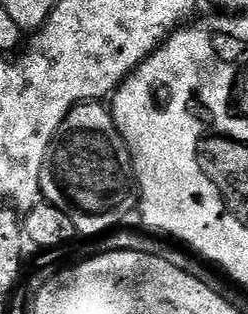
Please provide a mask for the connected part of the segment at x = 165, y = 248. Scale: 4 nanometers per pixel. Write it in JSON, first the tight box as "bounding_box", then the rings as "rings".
{"bounding_box":[27,229,226,292],"rings":[[[114,229],[100,236],[100,238],[75,238],[69,243],[64,243],[61,247],[50,247],[48,249],[38,250],[36,252],[37,256],[33,259],[33,264],[31,264],[30,267],[28,264],[27,279],[30,279],[33,285],[40,285],[45,282],[47,277],[61,274],[70,261],[80,261],[94,255],[100,255],[102,252],[106,251],[130,251],[131,253],[147,253],[151,257],[163,257],[163,261],[171,261],[171,265],[175,265],[175,269],[183,269],[183,273],[191,273],[191,277],[203,281],[203,285],[207,285],[211,289],[220,292],[226,290],[226,280],[219,274],[216,266],[210,265],[206,260],[198,257],[196,254],[182,249],[176,242],[170,241],[165,237],[158,237],[153,233],[146,233],[144,230],[141,230],[142,232],[121,230],[125,229]]]}

